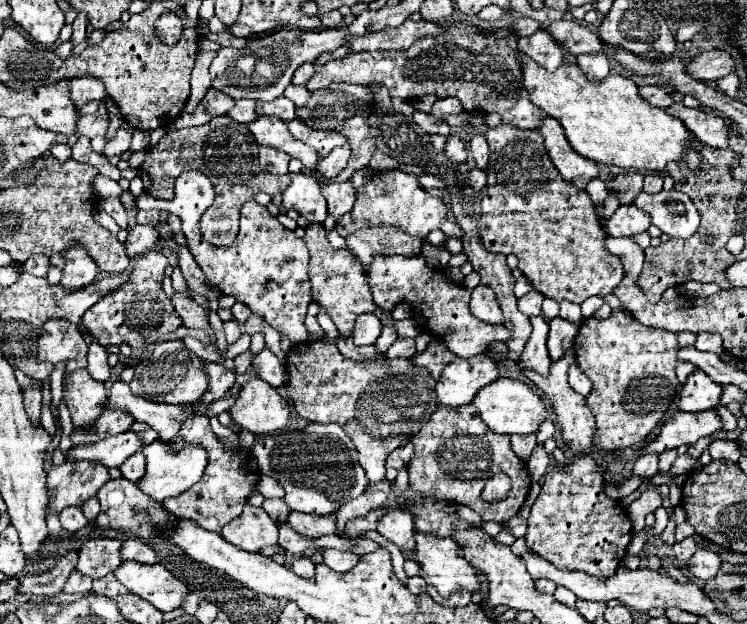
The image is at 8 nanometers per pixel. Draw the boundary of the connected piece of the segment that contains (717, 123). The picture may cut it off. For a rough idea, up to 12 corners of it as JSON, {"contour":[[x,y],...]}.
{"contour":[[669,107],[699,141],[723,149],[725,121],[703,109]]}

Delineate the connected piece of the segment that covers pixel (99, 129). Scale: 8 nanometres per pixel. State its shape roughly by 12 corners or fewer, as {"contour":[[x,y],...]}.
{"contour":[[79,115],[77,135],[105,135],[107,119]]}

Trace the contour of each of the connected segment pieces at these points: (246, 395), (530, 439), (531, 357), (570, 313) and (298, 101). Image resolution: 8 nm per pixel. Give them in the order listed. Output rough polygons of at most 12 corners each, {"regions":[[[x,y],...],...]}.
{"regions":[[[253,377],[231,417],[255,437],[289,425],[291,407]],[[535,435],[511,437],[513,451],[521,459],[537,445]],[[531,317],[533,333],[519,359],[519,369],[549,373],[547,321]],[[559,303],[559,315],[571,323],[583,319],[577,303]],[[305,85],[285,89],[285,97],[299,107],[311,97]]]}

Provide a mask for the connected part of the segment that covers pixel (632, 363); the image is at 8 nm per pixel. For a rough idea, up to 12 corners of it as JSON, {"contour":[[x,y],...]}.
{"contour":[[585,319],[575,359],[605,451],[643,447],[677,395],[677,335]]}

